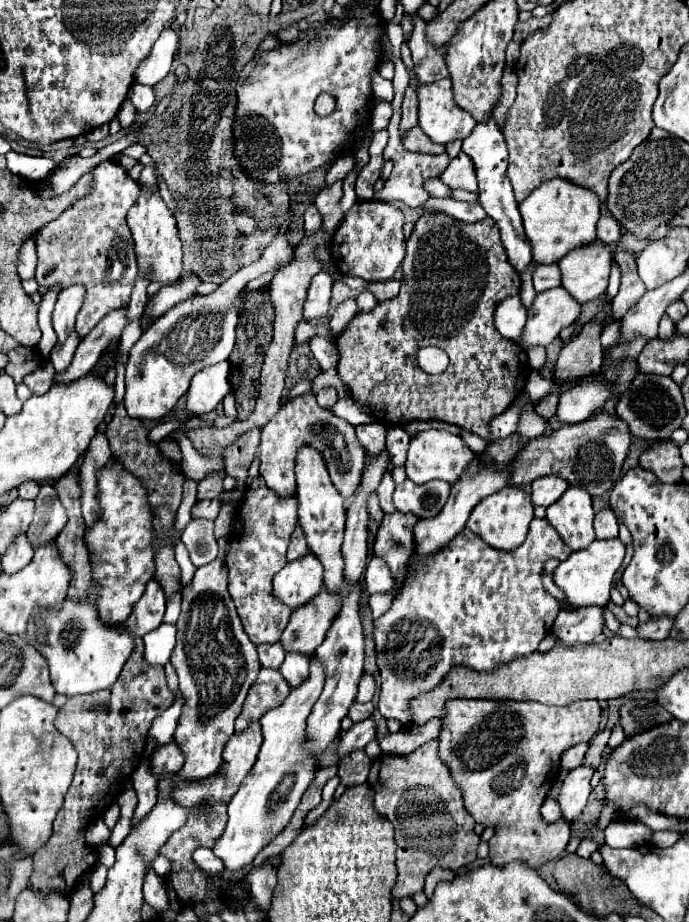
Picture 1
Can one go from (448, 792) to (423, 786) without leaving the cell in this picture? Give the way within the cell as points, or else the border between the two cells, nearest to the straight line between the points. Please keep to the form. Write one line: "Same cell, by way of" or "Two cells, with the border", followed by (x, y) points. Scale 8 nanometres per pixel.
Same cell, by way of (431, 797)

